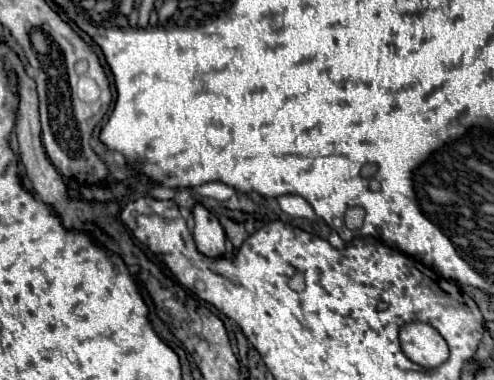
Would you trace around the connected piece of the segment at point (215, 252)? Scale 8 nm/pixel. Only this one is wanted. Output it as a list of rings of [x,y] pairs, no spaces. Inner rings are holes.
[[[204,206],[194,208],[194,242],[196,248],[208,258],[222,258],[226,254],[226,234],[218,222],[218,218],[208,212]]]

